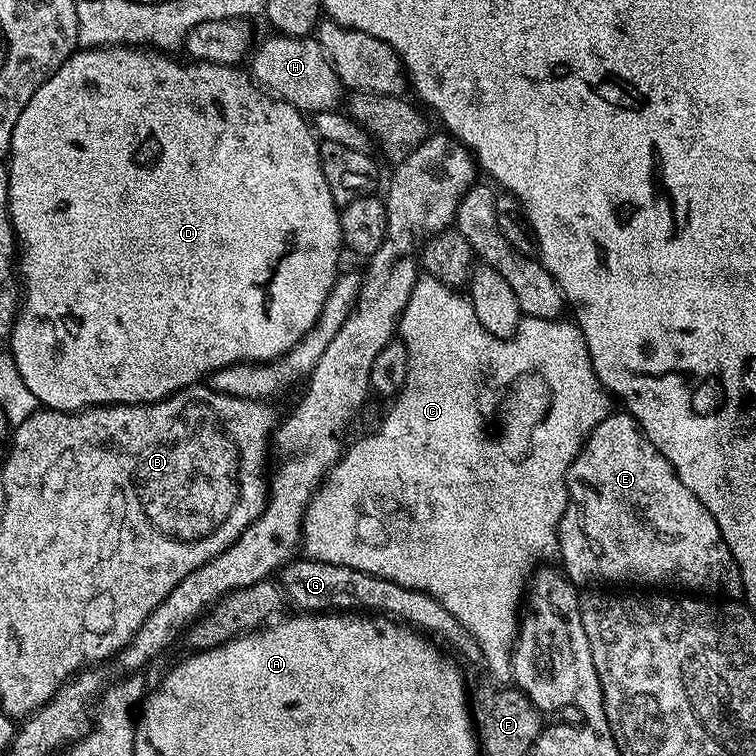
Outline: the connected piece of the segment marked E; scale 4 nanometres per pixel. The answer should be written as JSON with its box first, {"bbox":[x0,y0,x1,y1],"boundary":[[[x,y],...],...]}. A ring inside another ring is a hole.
{"bbox":[558,410,744,602],"boundary":[[[623,410],[613,411],[588,435],[583,448],[580,449],[580,453],[576,455],[570,466],[566,483],[568,486],[568,505],[562,514],[562,522],[560,523],[558,556],[561,561],[564,559],[562,571],[573,584],[577,586],[583,586],[583,584],[661,584],[664,587],[661,589],[664,590],[683,590],[688,594],[703,594],[708,598],[723,598],[728,602],[736,602],[743,597],[744,587],[742,586],[742,574],[738,570],[738,562],[734,562],[714,518],[710,518],[710,510],[706,510],[706,506],[702,506],[702,502],[698,502],[698,498],[694,498],[694,494],[690,494],[690,490],[686,490],[686,486],[682,486],[682,482],[670,466],[670,462],[666,462],[666,458],[662,458],[658,449],[640,431],[640,425],[636,423],[634,417],[628,415],[627,412]]]}

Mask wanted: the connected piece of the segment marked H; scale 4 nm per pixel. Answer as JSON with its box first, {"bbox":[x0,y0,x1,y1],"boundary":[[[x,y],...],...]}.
{"bbox":[250,34,342,114],"boundary":[[[272,34],[269,40],[264,40],[261,44],[259,41],[255,45],[250,56],[251,60],[250,75],[252,79],[277,100],[284,100],[305,114],[336,110],[341,107],[342,85],[340,79],[338,74],[334,74],[330,62],[322,54],[315,38]]]}

